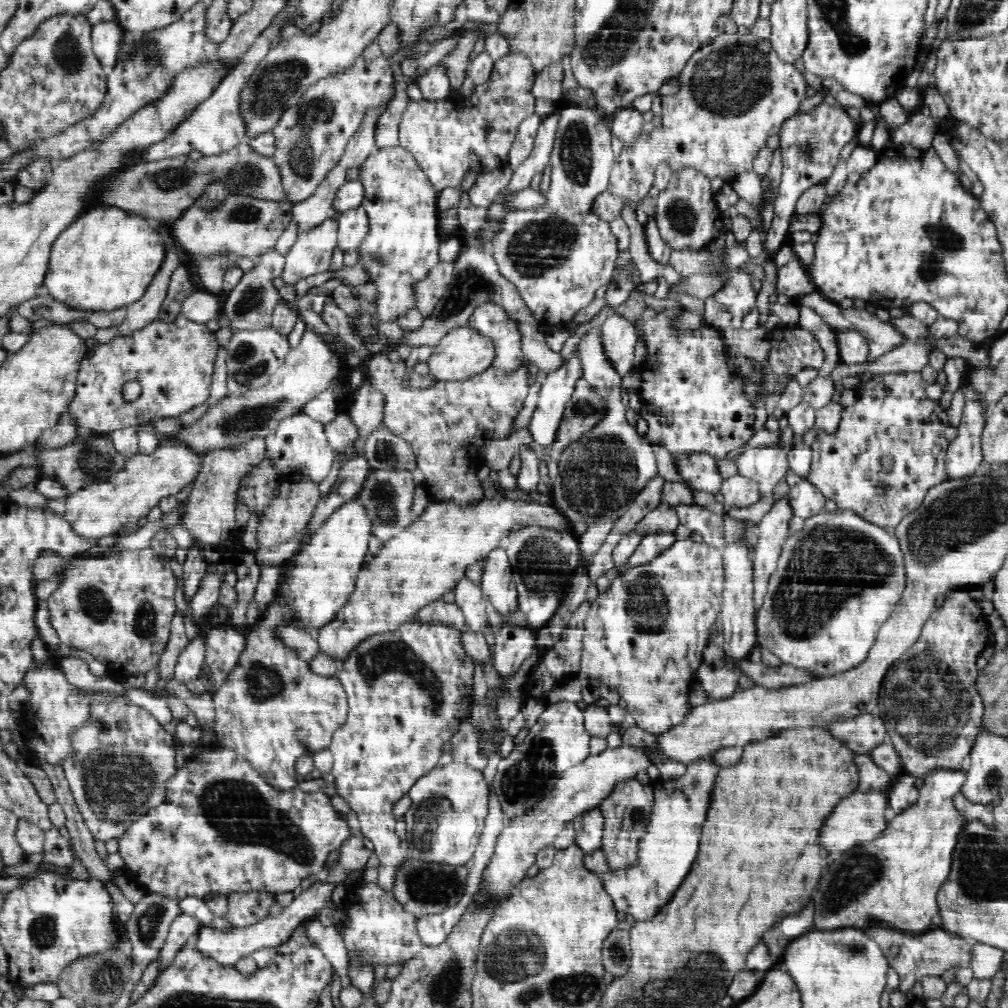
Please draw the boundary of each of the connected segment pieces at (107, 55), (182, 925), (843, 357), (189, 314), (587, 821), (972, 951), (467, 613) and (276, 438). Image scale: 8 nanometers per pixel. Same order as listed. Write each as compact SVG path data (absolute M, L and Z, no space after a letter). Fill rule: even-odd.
M116 18L102 20L91 25L94 52L100 62L108 69L116 64L121 52L121 41L124 38L124 33Z
M180 912L178 916L174 916L174 920L169 926L166 943L161 949L161 954L163 954L162 964L172 963L177 951L182 950L186 942L188 942L188 938L192 934L197 934L201 927L201 923L191 914Z
M858 331L835 332L839 364L859 365L867 362L869 344L867 338Z
M195 290L182 298L179 313L191 322L204 325L220 313L220 305L216 296L204 290Z
M601 806L583 812L573 820L575 827L575 843L587 854L603 846L606 817Z
M970 940L968 962L973 968L974 978L992 978L1004 960L1003 948L998 948L978 940Z
M464 577L453 588L455 603L461 608L465 618L465 630L478 632L487 626L486 610L489 604L480 584L472 583Z
M300 412L281 420L274 432L263 437L265 458L280 482L293 483L310 480L320 483L330 474L330 468L337 456L328 446L326 435L322 433L322 426L322 423L316 422Z

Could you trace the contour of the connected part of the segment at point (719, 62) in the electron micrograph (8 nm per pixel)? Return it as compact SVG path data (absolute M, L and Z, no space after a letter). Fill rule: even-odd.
M726 32L719 34L712 42L693 52L692 56L690 56L686 64L684 64L684 68L678 72L674 79L678 81L676 92L672 92L672 94L661 94L662 126L660 126L660 128L650 128L650 132L646 132L640 128L638 134L636 134L636 138L634 138L632 142L624 143L612 167L606 192L614 194L621 200L624 200L636 213L641 209L644 200L649 198L650 194L655 193L656 174L658 174L658 167L660 165L668 165L668 168L670 168L673 174L692 169L693 172L706 177L708 181L714 178L722 178L724 185L731 186L738 180L738 176L752 171L754 159L758 156L760 150L764 148L766 140L778 132L778 126L780 126L780 122L782 122L784 118L788 118L794 110L798 109L798 106L800 106L802 102L802 96L804 96L804 80L802 80L802 74L794 68L794 62L782 60L777 55L769 39L762 39L751 33L748 36L738 33L728 34Z

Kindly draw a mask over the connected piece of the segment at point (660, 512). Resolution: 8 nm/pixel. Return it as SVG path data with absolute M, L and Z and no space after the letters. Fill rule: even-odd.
M663 502L634 522L634 526L626 534L636 533L643 537L647 534L673 533L679 525L676 511L668 502Z

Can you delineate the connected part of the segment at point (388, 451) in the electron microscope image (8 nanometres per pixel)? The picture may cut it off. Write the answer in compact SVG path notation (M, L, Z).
M382 424L364 442L364 459L371 471L384 471L401 466L412 471L417 459L406 441L392 434Z

